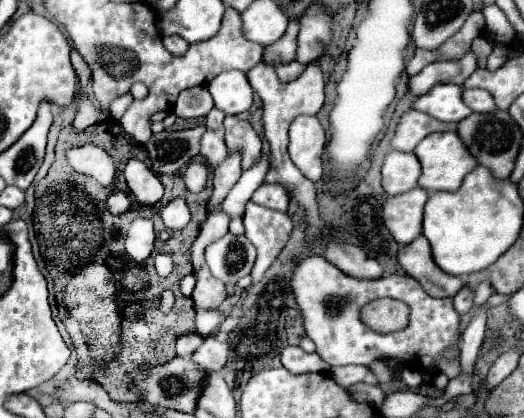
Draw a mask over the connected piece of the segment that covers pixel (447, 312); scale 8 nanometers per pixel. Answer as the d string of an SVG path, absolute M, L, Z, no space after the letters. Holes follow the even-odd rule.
M309 257L297 267L297 303L307 337L317 345L317 355L331 365L369 365L381 357L391 357L401 363L425 359L425 371L439 369L449 379L461 373L459 359L441 359L443 349L459 343L459 313L453 311L451 299L427 295L417 279L409 275L387 275L379 281L361 281L341 273L325 257ZM379 297L399 299L409 307L409 325L405 329L379 335L361 323L359 309L367 301Z

